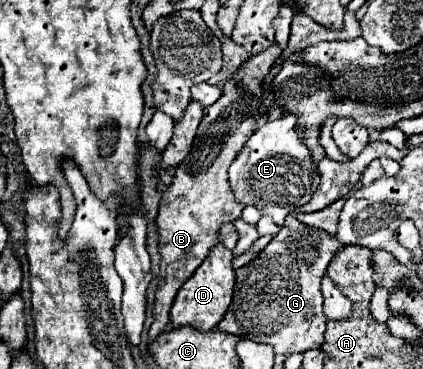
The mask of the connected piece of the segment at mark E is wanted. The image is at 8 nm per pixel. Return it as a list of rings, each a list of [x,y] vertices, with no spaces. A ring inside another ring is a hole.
[[[284,115],[258,127],[228,171],[234,197],[242,205],[254,205],[262,215],[270,215],[276,225],[282,225],[286,215],[290,215],[298,205],[304,205],[310,199],[310,193],[318,187],[318,169],[310,157],[310,151],[296,135],[294,125],[296,117]]]

